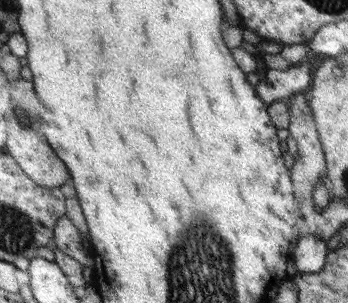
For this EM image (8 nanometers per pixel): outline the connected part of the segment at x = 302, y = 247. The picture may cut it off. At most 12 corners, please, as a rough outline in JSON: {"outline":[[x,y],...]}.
{"outline":[[305,235],[292,257],[297,274],[325,266],[327,242]]}

